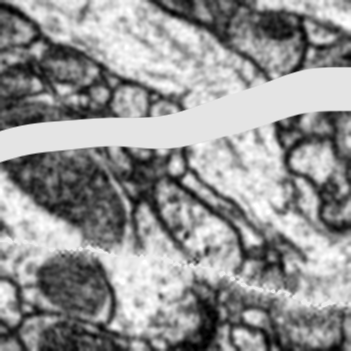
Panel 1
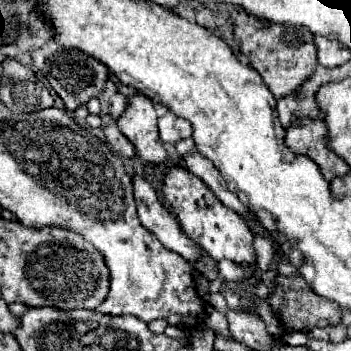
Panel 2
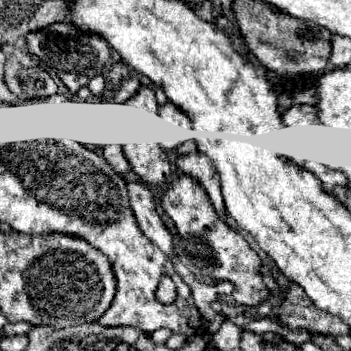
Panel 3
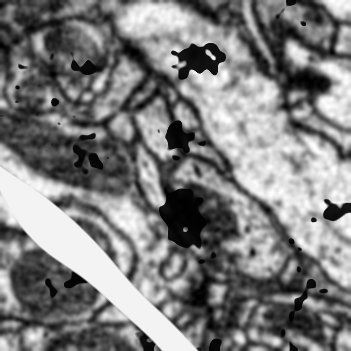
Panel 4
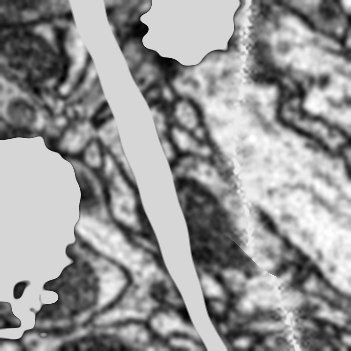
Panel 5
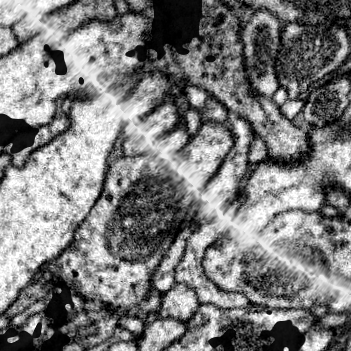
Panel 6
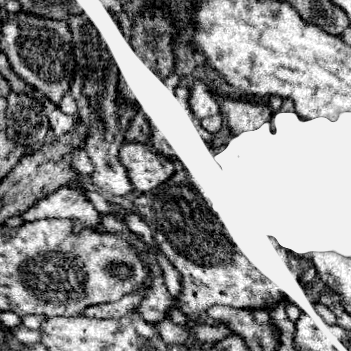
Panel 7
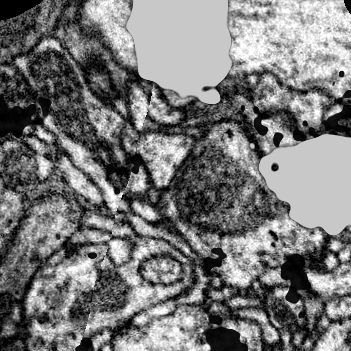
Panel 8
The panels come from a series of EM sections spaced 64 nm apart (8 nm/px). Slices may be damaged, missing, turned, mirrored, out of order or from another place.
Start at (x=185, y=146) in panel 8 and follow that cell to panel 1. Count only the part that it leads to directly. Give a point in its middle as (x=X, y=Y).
(x=130, y=101)

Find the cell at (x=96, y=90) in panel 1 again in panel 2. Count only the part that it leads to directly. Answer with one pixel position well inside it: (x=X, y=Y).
(x=118, y=103)

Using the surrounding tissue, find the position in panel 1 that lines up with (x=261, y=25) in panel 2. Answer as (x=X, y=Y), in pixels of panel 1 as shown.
(x=255, y=15)

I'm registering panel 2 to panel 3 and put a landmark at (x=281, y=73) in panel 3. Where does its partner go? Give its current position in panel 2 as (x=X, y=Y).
(x=278, y=80)

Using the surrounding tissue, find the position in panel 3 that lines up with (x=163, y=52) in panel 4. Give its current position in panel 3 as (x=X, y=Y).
(x=153, y=51)

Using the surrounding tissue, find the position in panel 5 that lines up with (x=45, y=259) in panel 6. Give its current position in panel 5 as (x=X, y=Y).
(x=306, y=251)

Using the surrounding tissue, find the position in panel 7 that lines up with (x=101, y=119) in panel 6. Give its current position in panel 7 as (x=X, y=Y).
(x=241, y=115)

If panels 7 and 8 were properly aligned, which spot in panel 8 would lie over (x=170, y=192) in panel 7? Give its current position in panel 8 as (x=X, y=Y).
(x=191, y=171)

